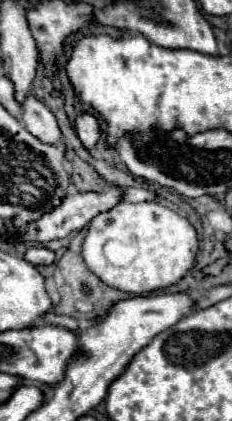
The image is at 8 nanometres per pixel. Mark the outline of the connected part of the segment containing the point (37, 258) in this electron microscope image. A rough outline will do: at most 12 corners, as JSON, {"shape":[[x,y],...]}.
{"shape":[[28,247],[24,259],[32,265],[52,265],[54,253]]}

